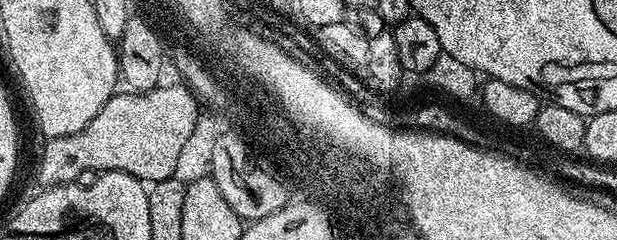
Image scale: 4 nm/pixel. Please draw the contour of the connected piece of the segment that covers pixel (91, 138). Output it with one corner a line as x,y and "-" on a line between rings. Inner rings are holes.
162,84
147,94
117,92
100,109
98,116
94,116
94,120
82,128
82,132
49,138
43,143
44,151
36,166
36,174
41,182
39,185
51,188
75,183
83,169
126,172
145,184
171,178
181,165
178,155
182,153
187,137
201,121
200,112
202,110
196,96
184,84

